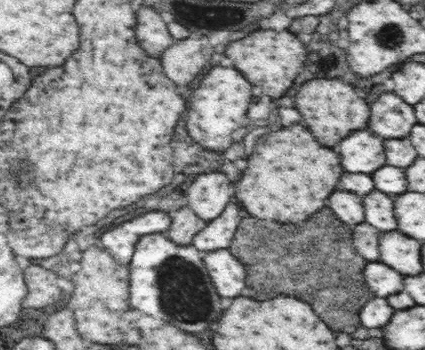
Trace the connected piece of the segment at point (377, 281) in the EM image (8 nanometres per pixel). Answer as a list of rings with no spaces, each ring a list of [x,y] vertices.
[[[366,262],[362,274],[366,278],[367,288],[370,289],[371,294],[374,294],[374,297],[387,298],[390,294],[398,294],[404,290],[402,288],[404,276],[383,262]]]

